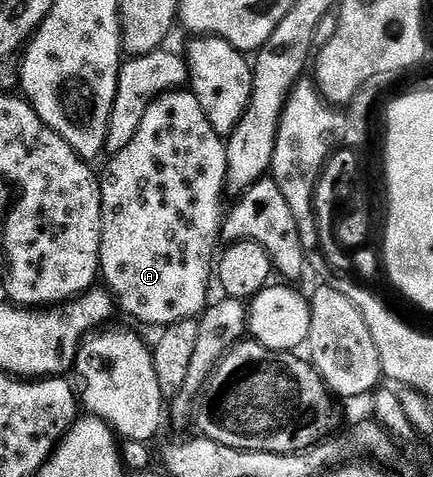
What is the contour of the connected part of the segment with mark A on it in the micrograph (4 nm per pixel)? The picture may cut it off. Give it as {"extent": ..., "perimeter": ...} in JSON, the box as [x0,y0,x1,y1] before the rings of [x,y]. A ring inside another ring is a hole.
{"extent":[100,88,228,328],"perimeter":[[[184,88],[169,90],[156,98],[146,108],[146,116],[142,116],[142,124],[138,124],[138,132],[134,132],[134,140],[122,148],[122,152],[111,155],[112,163],[108,166],[108,175],[100,178],[100,191],[102,192],[102,240],[100,241],[100,274],[103,285],[112,295],[115,305],[120,306],[136,322],[144,326],[157,326],[163,328],[172,326],[187,318],[199,319],[209,305],[208,285],[214,282],[214,263],[218,258],[216,245],[222,242],[222,231],[226,217],[224,194],[228,184],[228,148],[222,141],[222,136],[214,132],[206,112],[202,112],[202,104]]]}

